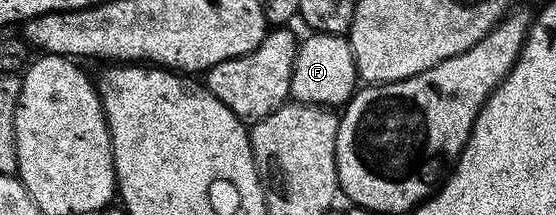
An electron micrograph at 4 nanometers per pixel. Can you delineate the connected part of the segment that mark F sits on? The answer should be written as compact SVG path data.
M313 32L298 43L289 87L289 95L296 103L320 104L323 108L337 110L349 103L358 87L355 58L344 35Z

